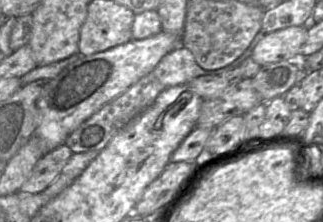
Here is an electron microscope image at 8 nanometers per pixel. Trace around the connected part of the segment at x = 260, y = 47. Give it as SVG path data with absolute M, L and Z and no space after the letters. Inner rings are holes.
M291 26L265 34L252 52L252 59L260 66L283 60L299 60L302 46L307 40L307 26Z

